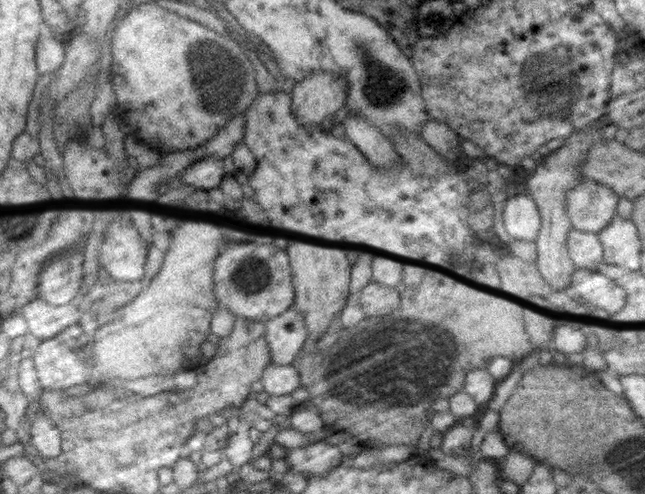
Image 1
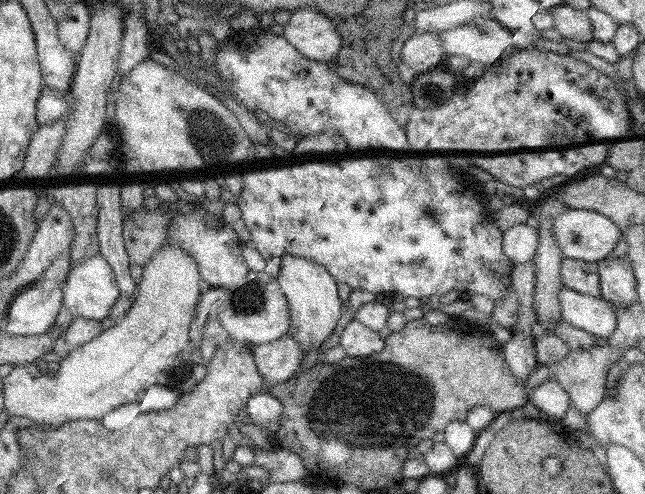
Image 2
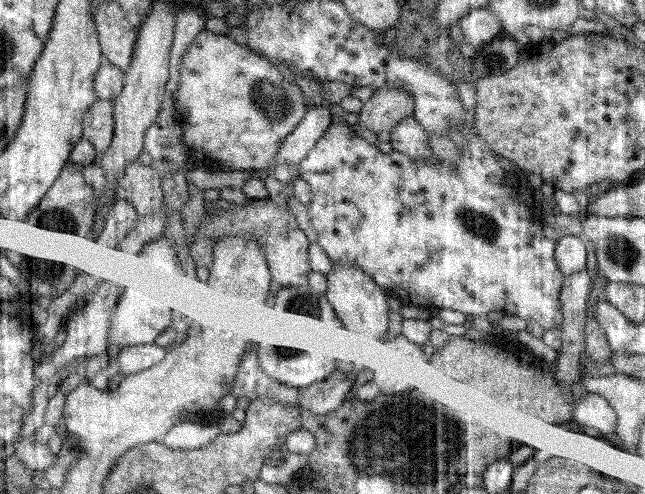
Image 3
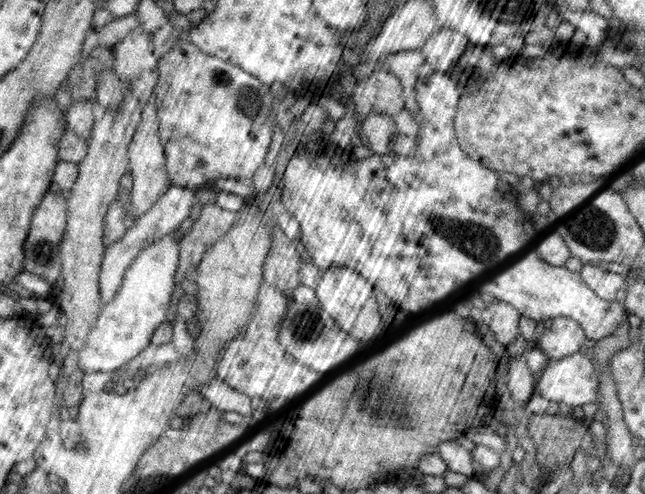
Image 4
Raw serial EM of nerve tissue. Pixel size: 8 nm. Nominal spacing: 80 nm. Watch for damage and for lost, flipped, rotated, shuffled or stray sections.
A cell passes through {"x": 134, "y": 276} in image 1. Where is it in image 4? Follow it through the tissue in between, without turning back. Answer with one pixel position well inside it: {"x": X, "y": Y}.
{"x": 142, "y": 304}

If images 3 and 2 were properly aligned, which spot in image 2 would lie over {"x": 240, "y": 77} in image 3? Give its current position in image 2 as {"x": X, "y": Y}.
{"x": 181, "y": 111}

